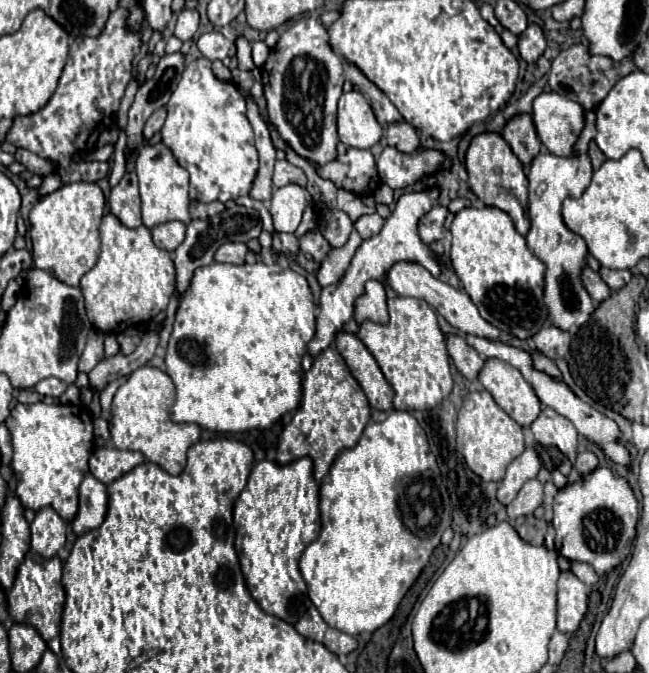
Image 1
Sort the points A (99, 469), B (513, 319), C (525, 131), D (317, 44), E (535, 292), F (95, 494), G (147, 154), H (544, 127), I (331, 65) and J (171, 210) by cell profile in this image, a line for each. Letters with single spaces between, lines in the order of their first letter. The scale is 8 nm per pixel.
A
B E
C
D I
F
G J
H

